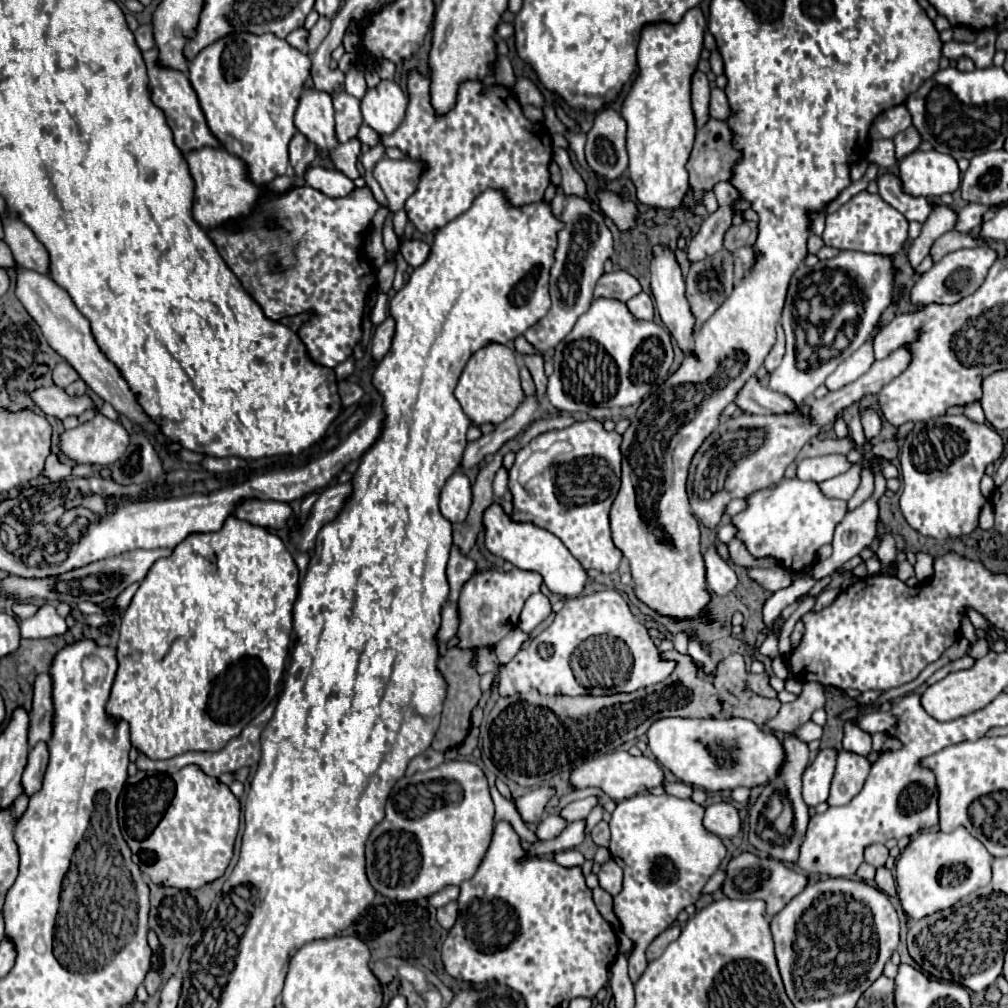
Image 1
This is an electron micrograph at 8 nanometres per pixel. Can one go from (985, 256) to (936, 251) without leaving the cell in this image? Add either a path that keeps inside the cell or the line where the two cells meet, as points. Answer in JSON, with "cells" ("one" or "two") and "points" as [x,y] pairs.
{"cells":"two","points":[[934,263],[940,262],[947,254],[950,254],[951,252],[956,252],[957,250],[963,248],[974,248],[982,245],[983,242]]}

